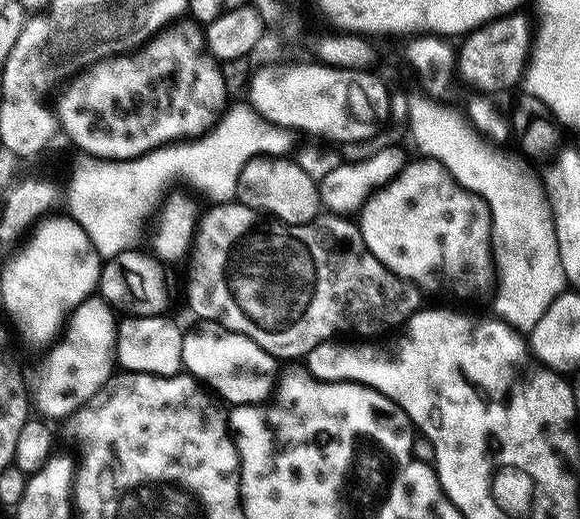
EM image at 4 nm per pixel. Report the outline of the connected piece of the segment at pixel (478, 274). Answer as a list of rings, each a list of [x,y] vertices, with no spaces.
[[[429,159],[417,160],[418,161],[411,160],[386,184],[385,189],[379,189],[378,192],[373,193],[373,195],[367,199],[366,204],[362,206],[360,210],[360,218],[362,217],[362,221],[360,220],[360,228],[364,243],[368,243],[368,251],[372,251],[372,255],[376,255],[376,259],[380,259],[380,263],[384,263],[386,269],[391,269],[397,277],[413,285],[415,289],[421,291],[423,294],[435,293],[438,297],[454,296],[458,301],[464,300],[465,297],[470,301],[474,301],[477,297],[484,296],[486,292],[489,294],[496,285],[494,247],[490,243],[490,227],[492,222],[490,220],[489,207],[483,203],[481,197],[468,192],[463,185],[458,185],[454,176],[450,174],[439,161]]]

